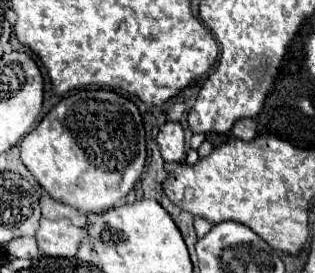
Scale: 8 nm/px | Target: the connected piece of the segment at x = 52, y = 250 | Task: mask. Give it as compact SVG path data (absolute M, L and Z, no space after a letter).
M46 215L40 219L40 229L36 233L36 241L40 253L50 257L76 257L80 243L88 237L82 227L70 223L70 219L48 219Z

